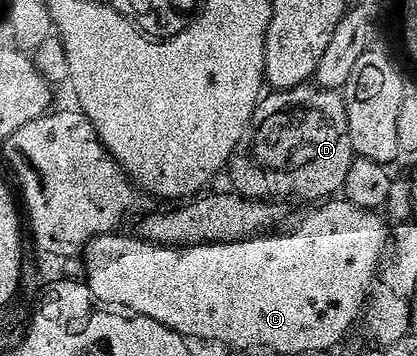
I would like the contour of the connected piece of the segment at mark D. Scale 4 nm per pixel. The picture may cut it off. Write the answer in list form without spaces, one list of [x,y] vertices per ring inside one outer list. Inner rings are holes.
[[[306,85],[290,91],[273,91],[262,98],[252,121],[249,122],[245,138],[229,160],[227,176],[233,182],[232,190],[245,199],[286,201],[285,199],[293,198],[329,201],[336,196],[333,195],[336,191],[338,194],[344,188],[354,158],[344,98],[336,91]]]

